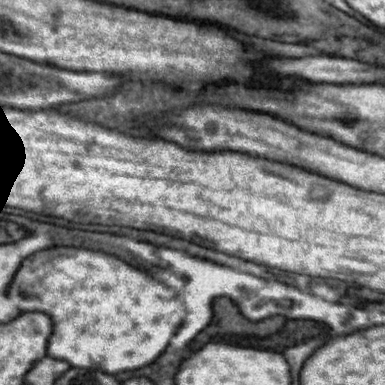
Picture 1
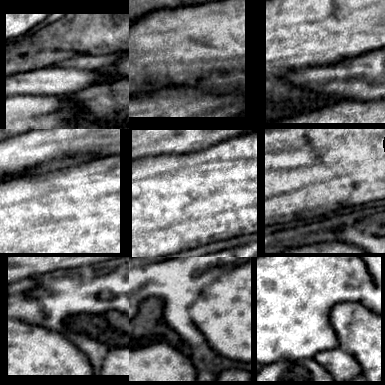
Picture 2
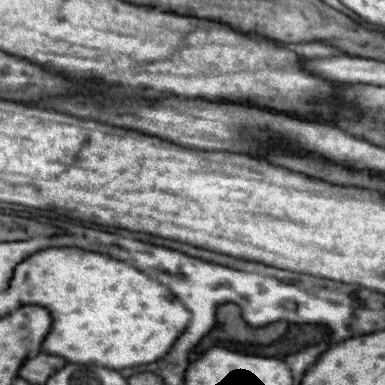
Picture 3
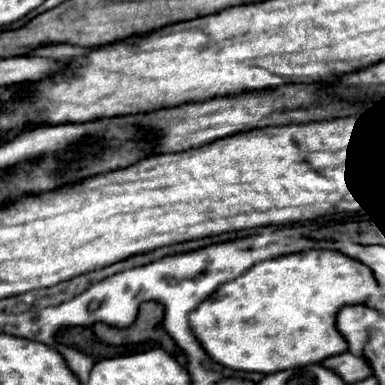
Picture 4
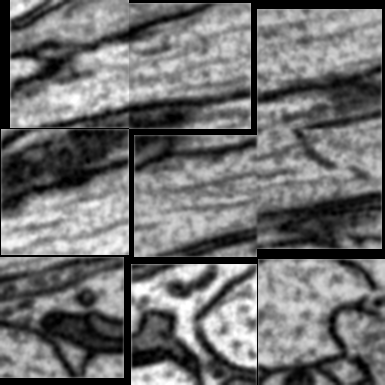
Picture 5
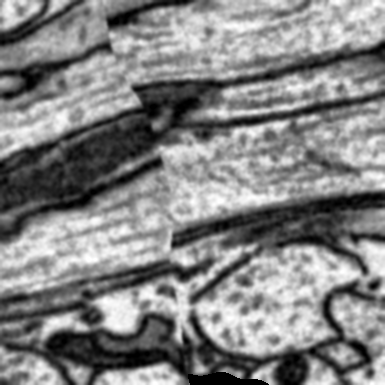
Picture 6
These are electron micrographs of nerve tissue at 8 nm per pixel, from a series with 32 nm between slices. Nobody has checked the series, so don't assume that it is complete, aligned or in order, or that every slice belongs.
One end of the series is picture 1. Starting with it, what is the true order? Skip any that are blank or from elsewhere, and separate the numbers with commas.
1, 2, 3, 4, 5, 6

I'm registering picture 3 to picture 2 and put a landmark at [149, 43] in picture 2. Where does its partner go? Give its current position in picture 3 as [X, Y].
[223, 55]

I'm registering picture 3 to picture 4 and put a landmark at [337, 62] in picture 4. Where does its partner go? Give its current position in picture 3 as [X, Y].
[44, 54]

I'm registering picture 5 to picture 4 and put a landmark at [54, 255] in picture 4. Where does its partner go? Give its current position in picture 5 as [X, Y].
[48, 246]

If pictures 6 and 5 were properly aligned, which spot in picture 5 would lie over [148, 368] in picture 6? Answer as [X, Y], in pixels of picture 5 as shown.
[148, 367]

